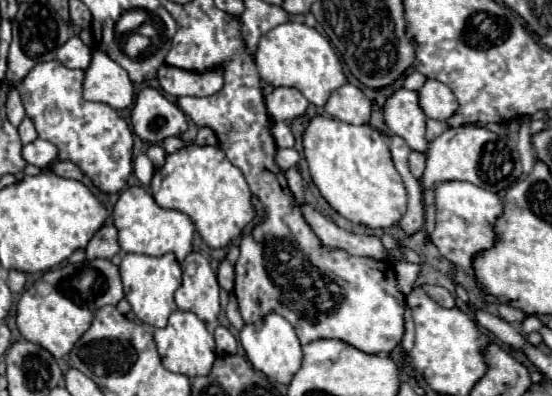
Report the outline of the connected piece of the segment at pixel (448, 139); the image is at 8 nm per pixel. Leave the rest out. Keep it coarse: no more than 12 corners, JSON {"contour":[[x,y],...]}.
{"contour":[[483,127],[443,131],[421,177],[427,240],[434,187],[469,181],[491,193],[521,177],[515,139]]}

